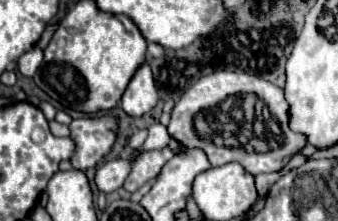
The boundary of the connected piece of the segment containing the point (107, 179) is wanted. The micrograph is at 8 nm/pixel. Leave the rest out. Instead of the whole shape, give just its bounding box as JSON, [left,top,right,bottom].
[95,159,131,193]

